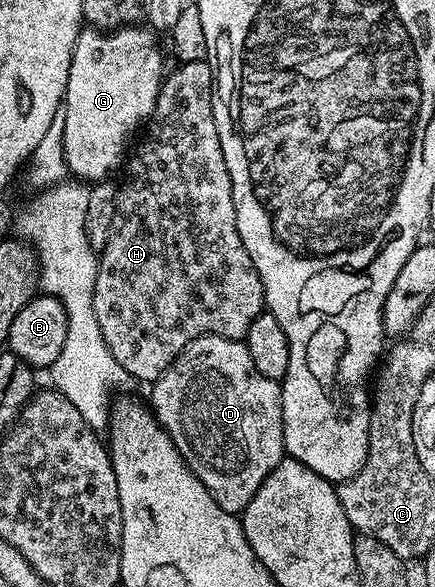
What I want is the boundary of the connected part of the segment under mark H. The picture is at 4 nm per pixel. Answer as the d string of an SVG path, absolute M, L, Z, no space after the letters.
M206 59L179 62L175 71L165 76L154 112L145 124L146 136L138 148L133 148L128 162L125 164L126 180L118 187L116 201L116 217L112 217L112 233L108 237L108 245L98 255L98 272L96 273L96 289L92 297L92 305L96 309L96 321L100 321L100 333L104 333L104 341L108 341L108 349L112 349L112 357L131 377L138 375L147 381L153 381L163 375L176 361L176 357L196 337L219 335L225 339L245 340L252 321L263 314L266 306L264 285L260 281L260 273L256 273L256 265L252 265L252 257L248 257L248 249L244 249L244 241L240 241L240 229L236 229L236 205L232 197L232 181L228 177L228 165L224 165L224 149L220 149L220 137L216 133L214 120L214 88L216 71L209 67Z

